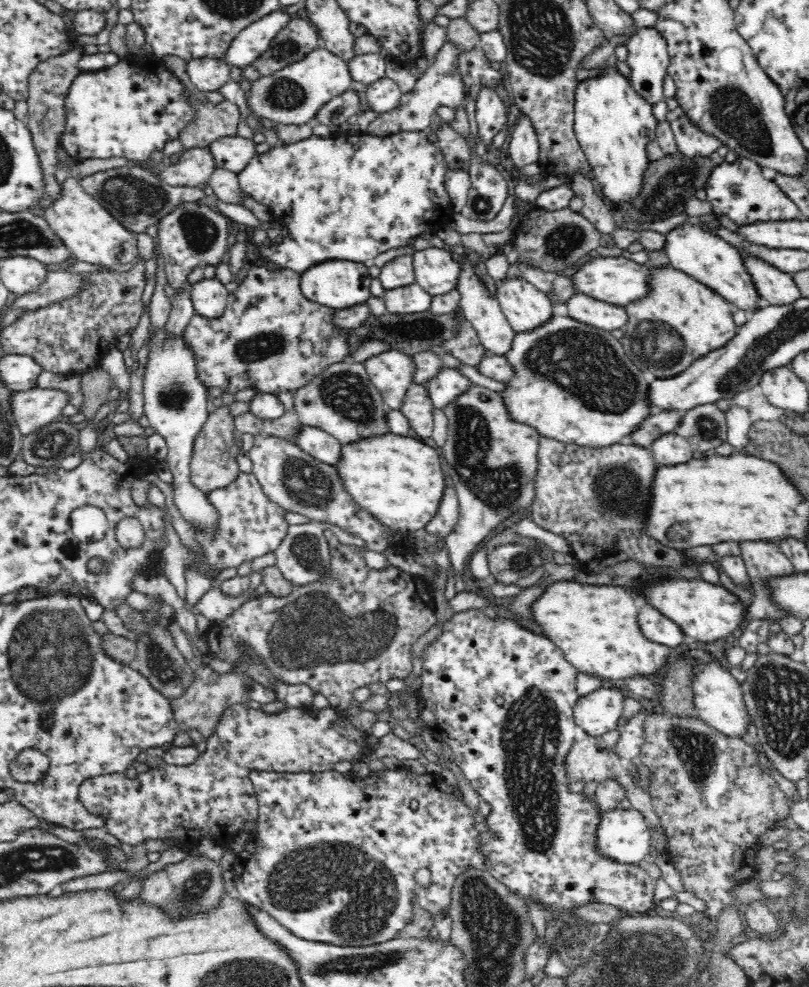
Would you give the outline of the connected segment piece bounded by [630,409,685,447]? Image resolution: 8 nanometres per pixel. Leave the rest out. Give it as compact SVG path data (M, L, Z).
M678 409L656 410L642 423L640 430L630 436L632 444L648 447L660 436L674 433L684 414L685 411Z

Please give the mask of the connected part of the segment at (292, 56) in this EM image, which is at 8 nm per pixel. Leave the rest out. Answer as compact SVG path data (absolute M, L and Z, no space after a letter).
M295 16L286 28L278 32L268 50L252 66L260 75L267 75L302 60L309 52L320 48L322 40L318 29L312 22Z

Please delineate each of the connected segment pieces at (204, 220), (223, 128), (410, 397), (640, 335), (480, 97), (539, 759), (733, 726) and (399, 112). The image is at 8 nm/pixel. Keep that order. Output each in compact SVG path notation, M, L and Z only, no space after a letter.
M197 202L185 203L183 206L172 210L167 214L158 226L158 239L162 253L164 253L164 270L167 281L174 289L175 295L185 290L188 278L191 278L193 271L200 267L224 263L228 248L228 236L230 226L228 220L216 208L206 205L199 205Z
M189 94L189 98L193 98L194 107L196 107L196 120L186 126L181 132L179 140L187 148L194 147L210 147L212 142L216 142L218 138L236 135L236 131L240 122L237 105L224 100L218 104L214 104L206 99L206 101L198 101L194 96Z
M412 384L404 396L404 402L399 408L410 423L417 438L423 440L433 435L434 403L430 399L426 384Z
M650 266L650 270L653 271L651 296L644 301L637 301L625 307L628 313L628 324L622 329L624 336L620 341L626 354L630 355L642 371L652 372L658 379L672 378L688 369L698 358L705 357L706 354L728 345L738 334L739 326L732 319L730 304L701 282L672 266L658 268Z
M488 85L479 88L474 100L478 134L484 144L488 144L508 123L506 104L498 96L497 89Z
M467 610L456 612L449 620L445 621L442 626L442 634L424 650L423 672L420 677L422 682L417 693L419 713L423 716L422 719L424 722L428 722L428 726L436 726L436 728L444 728L444 730L452 732L446 736L446 744L452 749L455 763L462 769L464 778L470 781L479 796L491 806L491 812L484 820L486 830L477 836L479 843L475 847L483 856L483 863L487 866L485 870L504 884L514 896L521 898L527 908L530 908L532 904L542 904L546 914L550 916L550 920L560 924L558 934L550 940L548 948L550 948L550 954L557 954L560 960L569 965L576 965L581 962L580 959L574 959L576 956L580 956L580 952L586 946L586 940L580 940L580 932L586 932L588 940L598 936L597 926L592 928L592 923L587 924L586 920L574 916L578 908L590 903L612 903L612 905L626 910L628 914L634 911L642 914L655 906L652 897L654 896L655 880L646 872L646 869L640 868L636 863L623 863L610 858L602 853L598 847L598 826L600 826L602 814L605 812L602 811L600 803L594 799L595 794L586 796L583 791L570 792L570 788L568 788L570 781L567 776L566 756L581 734L578 723L574 719L574 710L579 700L578 693L575 691L578 672L566 660L564 652L550 639L531 632L510 618L490 618L487 611Z
M718 659L707 666L699 667L701 667L701 671L692 682L693 700L698 709L699 717L720 734L741 739L748 732L750 722L752 722L752 715L749 714L741 684L721 666Z
M446 39L442 48L434 54L422 77L415 82L415 87L409 93L403 93L400 104L384 114L377 115L367 126L368 135L389 135L395 131L424 130L432 121L432 114L438 107L445 106L452 110L466 108L466 85L460 73L460 54L464 50L460 45Z

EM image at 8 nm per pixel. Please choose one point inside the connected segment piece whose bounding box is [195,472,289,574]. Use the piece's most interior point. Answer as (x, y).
(251, 525)

